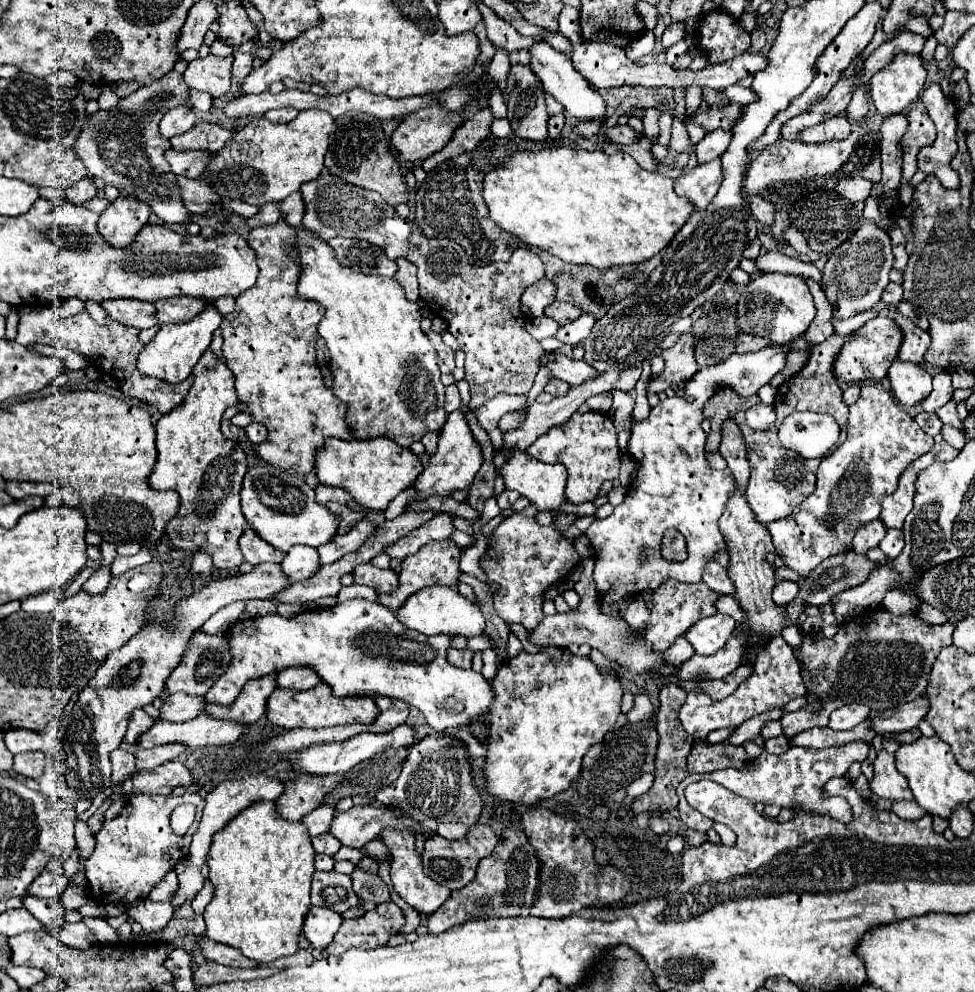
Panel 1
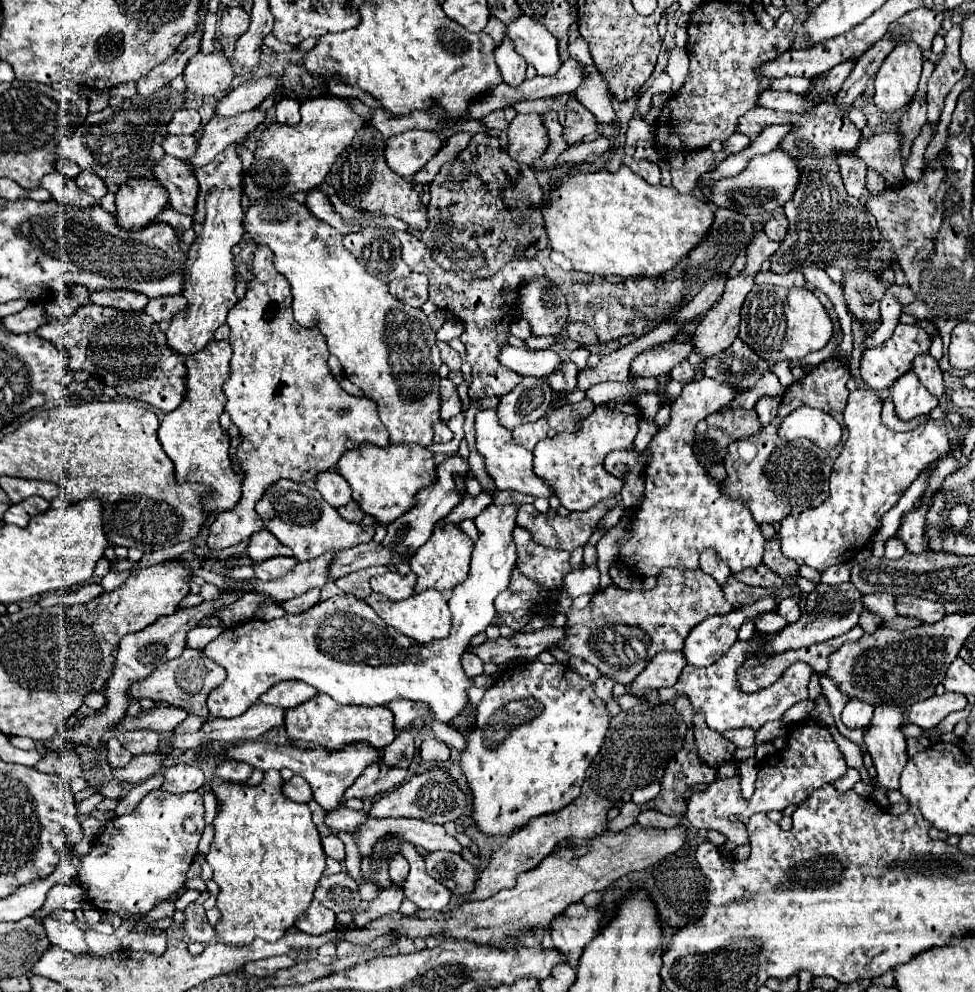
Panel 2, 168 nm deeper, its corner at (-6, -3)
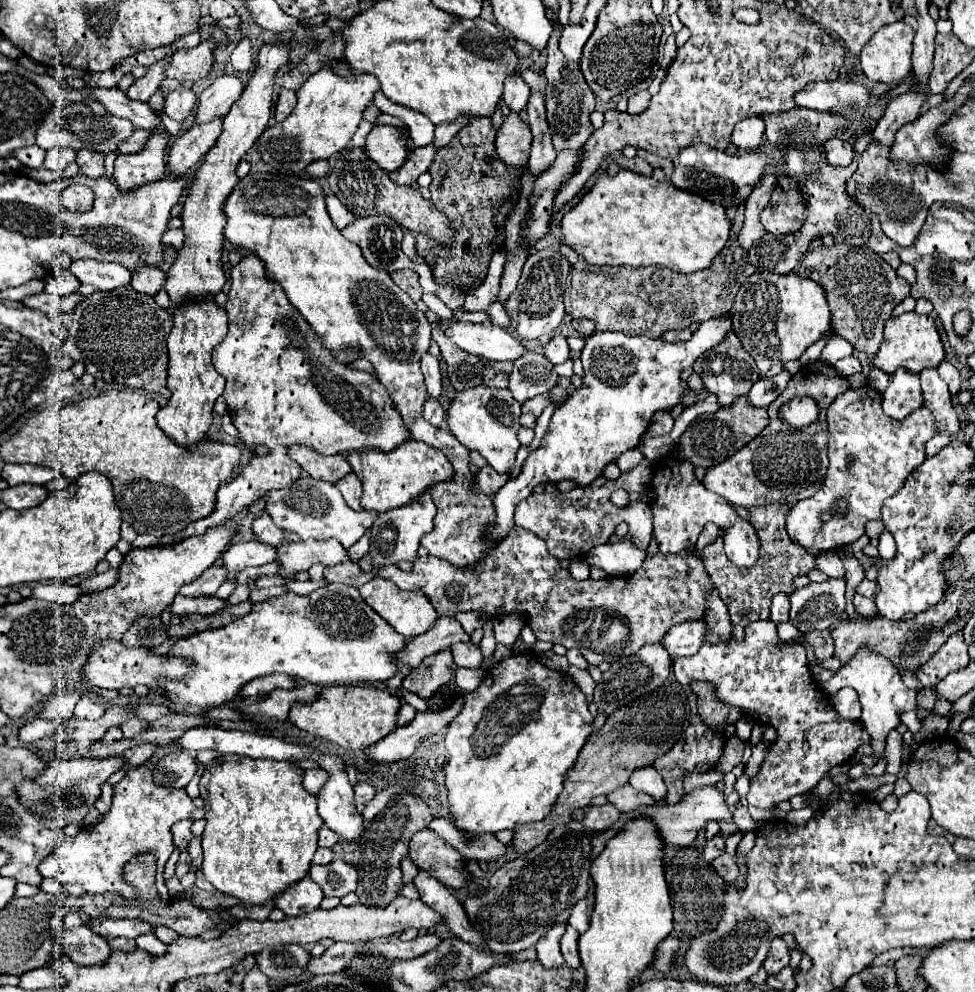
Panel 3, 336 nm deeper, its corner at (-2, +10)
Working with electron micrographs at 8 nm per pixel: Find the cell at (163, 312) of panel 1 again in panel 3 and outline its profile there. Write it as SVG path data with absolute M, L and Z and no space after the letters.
M146 266L146 268L136 270L136 274L132 272L132 282L130 282L130 286L132 286L136 292L156 294L164 284L166 284L166 274L164 274L160 268Z

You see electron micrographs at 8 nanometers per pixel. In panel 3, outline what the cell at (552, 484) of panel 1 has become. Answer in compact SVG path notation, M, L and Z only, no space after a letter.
M476 386L454 394L446 422L450 432L460 440L460 444L464 444L468 450L480 452L496 472L506 472L514 466L514 456L516 450L520 448L520 442L516 438L520 430L518 418L520 418L520 402L514 400L508 388L500 390Z

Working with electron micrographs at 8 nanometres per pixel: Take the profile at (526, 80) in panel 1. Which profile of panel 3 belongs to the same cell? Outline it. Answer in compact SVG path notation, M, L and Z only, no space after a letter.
M510 114L496 132L496 154L508 168L524 168L532 144L530 126L518 114Z

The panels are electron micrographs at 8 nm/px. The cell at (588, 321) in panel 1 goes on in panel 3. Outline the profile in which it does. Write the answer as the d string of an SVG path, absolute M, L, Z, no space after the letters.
M492 302L488 308L486 308L486 314L490 316L490 322L492 324L498 324L498 326L510 326L510 322L508 322L508 316L506 316L506 310L504 310L504 306L500 304L500 302Z

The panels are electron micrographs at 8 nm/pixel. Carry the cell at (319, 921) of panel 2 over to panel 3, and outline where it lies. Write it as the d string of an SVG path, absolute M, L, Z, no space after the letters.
M306 876L302 880L298 880L292 888L288 888L280 896L276 896L274 904L280 910L284 910L286 916L298 916L298 914L318 908L322 898L324 898L324 894L322 894L320 886L310 876Z

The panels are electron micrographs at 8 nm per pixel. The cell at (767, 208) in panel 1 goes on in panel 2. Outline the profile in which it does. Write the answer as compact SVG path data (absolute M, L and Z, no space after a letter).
M768 219L764 223L764 233L772 241L782 241L788 229L788 219Z

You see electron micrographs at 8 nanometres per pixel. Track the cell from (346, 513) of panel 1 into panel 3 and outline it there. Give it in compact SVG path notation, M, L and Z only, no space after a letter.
M352 472L348 476L344 476L340 482L336 482L336 488L342 492L344 500L348 502L348 506L352 510L362 510L360 506L360 498L362 498L362 482L358 480L358 476Z

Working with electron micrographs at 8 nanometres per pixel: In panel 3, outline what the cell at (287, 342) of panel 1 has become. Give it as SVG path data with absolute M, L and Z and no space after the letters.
M256 254L244 256L232 270L230 270L230 292L226 300L226 312L230 318L228 334L224 340L212 350L212 364L216 370L226 378L224 398L228 404L228 412L232 424L240 432L240 442L254 450L254 446L264 444L270 448L268 456L252 456L250 464L242 468L238 478L228 484L222 484L218 490L216 510L198 522L188 524L182 532L175 534L175 540L181 541L196 534L204 534L210 526L224 524L242 508L248 508L254 500L262 498L270 490L286 488L300 476L300 466L288 458L288 446L292 444L306 444L312 446L316 452L330 456L330 454L346 454L352 450L380 450L390 452L410 440L410 432L406 430L396 406L388 394L388 390L370 374L362 370L354 370L350 366L340 366L340 362L332 356L316 332L304 316L288 302L284 290L276 286L276 282L268 282L264 278L264 266L260 266L260 258Z

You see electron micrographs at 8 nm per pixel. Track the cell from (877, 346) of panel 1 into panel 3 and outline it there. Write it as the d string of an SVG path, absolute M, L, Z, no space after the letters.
M906 312L896 318L890 318L884 326L884 342L880 354L876 354L876 366L886 374L894 374L898 368L904 368L912 374L920 374L924 368L938 368L944 360L944 344L940 340L936 320L932 316L920 316L916 312Z

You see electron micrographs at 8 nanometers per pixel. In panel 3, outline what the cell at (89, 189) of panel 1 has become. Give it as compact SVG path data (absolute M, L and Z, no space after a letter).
M78 150L76 154L76 162L82 168L82 174L92 176L92 178L100 178L104 176L104 154L96 152L96 150Z

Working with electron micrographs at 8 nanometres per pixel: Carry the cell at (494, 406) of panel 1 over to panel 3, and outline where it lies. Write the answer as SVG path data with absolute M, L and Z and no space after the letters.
M526 352L514 360L510 374L510 392L520 404L524 404L534 396L552 390L556 386L556 380L558 374L554 370L554 364L548 362L544 354Z

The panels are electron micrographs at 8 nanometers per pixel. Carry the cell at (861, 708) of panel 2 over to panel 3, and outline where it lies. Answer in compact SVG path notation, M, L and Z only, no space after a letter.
M842 688L834 694L832 698L832 706L840 712L840 716L850 718L850 720L858 720L862 714L862 706L858 702L858 694L852 688Z

